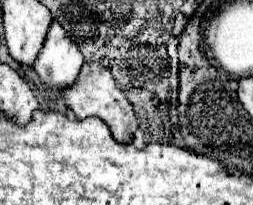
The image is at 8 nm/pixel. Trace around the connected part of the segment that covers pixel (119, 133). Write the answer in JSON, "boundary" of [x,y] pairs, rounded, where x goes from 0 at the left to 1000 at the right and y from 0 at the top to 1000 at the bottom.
{"boundary":[[[387,298],[332,307],[300,405],[285,405],[269,434],[253,434],[245,463],[253,463],[253,502],[292,541],[292,561],[308,580],[395,571],[427,610],[443,668],[474,698],[514,698],[530,639],[545,629],[545,590],[538,590],[538,561],[530,561],[530,532],[522,532],[514,493],[498,483],[490,444],[466,434],[443,356]]]}

